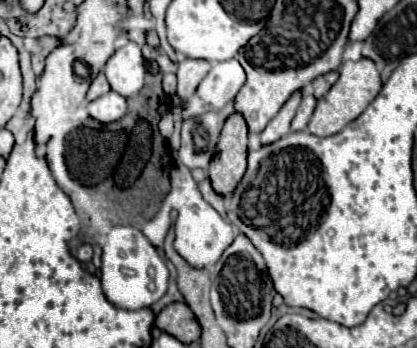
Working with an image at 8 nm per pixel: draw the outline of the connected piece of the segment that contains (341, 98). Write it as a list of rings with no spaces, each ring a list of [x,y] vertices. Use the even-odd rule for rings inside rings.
[[[360,58],[356,62],[346,60],[340,68],[340,78],[336,80],[336,84],[330,88],[330,92],[324,98],[318,100],[316,110],[308,124],[308,132],[316,136],[338,134],[348,122],[356,120],[364,112],[364,108],[378,96],[380,90],[382,90],[382,80],[374,62],[370,62],[370,58]]]

